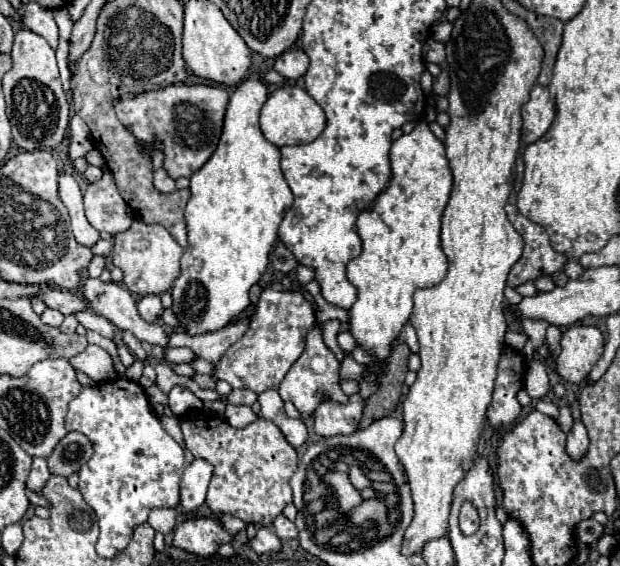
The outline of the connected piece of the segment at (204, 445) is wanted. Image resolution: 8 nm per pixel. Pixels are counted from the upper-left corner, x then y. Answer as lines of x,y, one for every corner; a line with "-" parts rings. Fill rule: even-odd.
207,413
181,417
179,423
185,447
195,459
205,459
215,469
205,503
217,517
233,515
267,527
291,503
289,479
297,469
297,453
275,423
257,419
245,429
233,429
225,419

